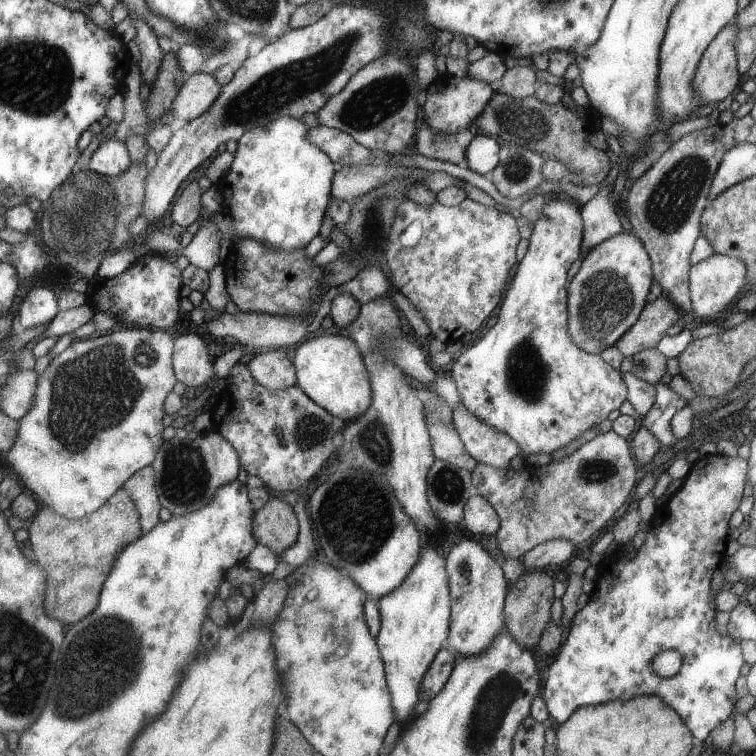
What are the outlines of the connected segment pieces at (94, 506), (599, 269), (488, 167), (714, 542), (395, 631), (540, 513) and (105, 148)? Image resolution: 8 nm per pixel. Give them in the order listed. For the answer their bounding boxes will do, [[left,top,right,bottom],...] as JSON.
[[7,327,176,519],[568,232,654,355],[465,133,501,176],[541,450,750,743],[378,544,451,727],[471,431,636,560],[88,136,131,177]]

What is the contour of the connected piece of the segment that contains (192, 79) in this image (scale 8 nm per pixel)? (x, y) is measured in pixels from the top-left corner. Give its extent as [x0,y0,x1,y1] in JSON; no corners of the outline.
[172,70,222,121]

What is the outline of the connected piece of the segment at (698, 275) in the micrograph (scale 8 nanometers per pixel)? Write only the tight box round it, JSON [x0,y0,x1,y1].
[690,255,746,318]

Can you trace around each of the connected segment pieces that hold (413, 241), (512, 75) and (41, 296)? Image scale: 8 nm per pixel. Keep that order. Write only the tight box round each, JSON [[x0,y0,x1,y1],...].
[[385,198,520,344],[495,66,539,98],[16,286,58,330]]

